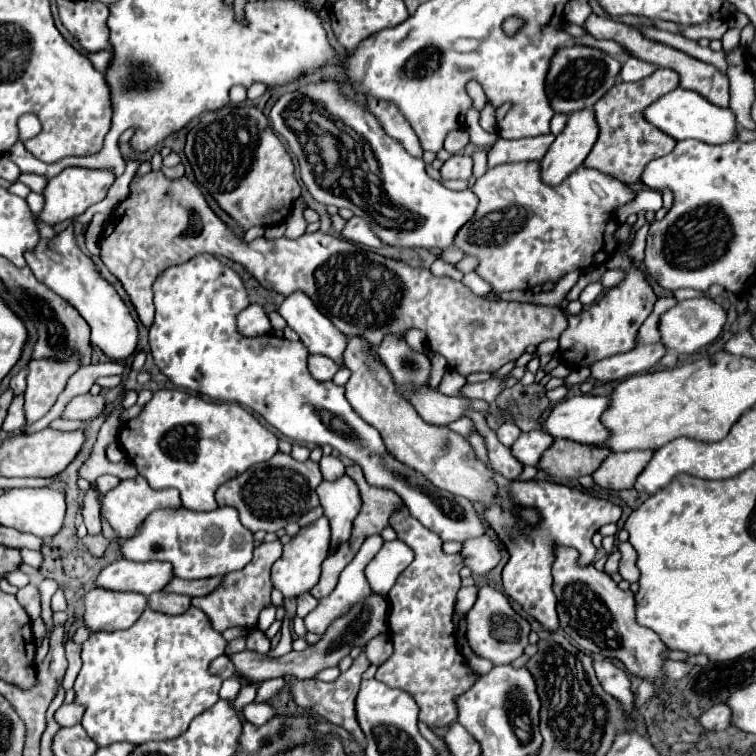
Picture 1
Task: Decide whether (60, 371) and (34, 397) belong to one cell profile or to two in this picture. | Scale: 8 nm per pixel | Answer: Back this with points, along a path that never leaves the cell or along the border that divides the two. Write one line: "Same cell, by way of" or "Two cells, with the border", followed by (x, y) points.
Same cell, by way of (42, 383)

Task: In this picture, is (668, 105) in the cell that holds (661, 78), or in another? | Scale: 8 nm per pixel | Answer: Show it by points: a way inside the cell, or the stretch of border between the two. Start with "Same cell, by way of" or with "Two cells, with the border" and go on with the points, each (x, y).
Two cells, with the border (649, 107), (669, 92), (673, 92), (673, 90), (680, 87)

